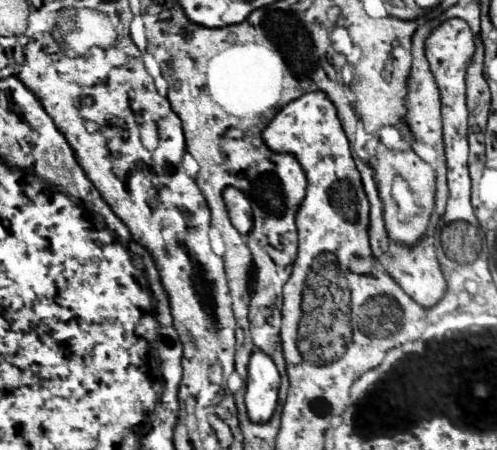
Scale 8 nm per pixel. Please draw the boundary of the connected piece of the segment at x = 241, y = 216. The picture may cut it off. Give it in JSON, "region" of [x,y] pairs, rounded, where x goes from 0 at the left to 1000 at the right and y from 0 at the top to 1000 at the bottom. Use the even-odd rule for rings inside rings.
{"region":[[[457,416],[449,424],[449,442],[461,469],[461,487],[469,496],[469,504],[485,518],[497,522],[505,513],[505,451],[497,447],[497,438],[473,420],[473,416]]]}

